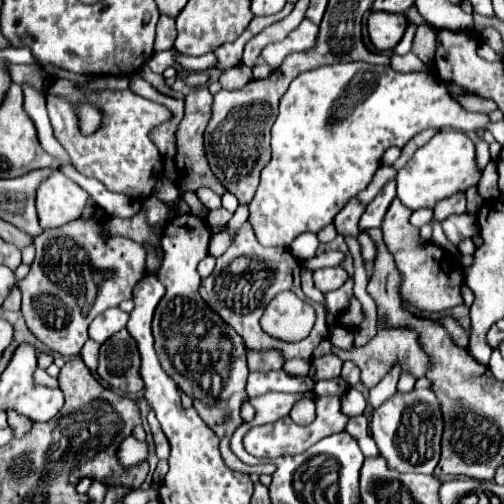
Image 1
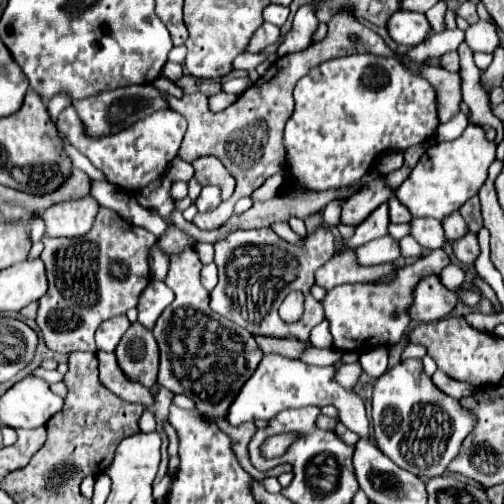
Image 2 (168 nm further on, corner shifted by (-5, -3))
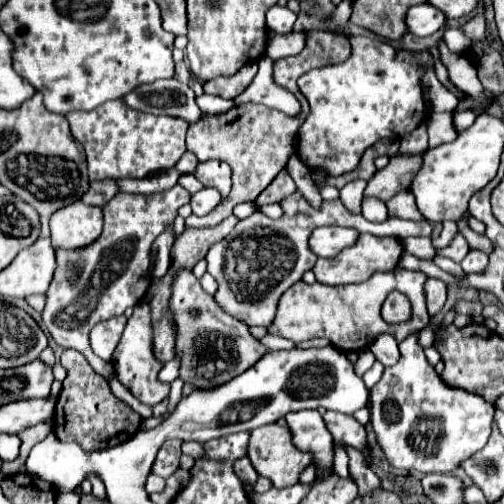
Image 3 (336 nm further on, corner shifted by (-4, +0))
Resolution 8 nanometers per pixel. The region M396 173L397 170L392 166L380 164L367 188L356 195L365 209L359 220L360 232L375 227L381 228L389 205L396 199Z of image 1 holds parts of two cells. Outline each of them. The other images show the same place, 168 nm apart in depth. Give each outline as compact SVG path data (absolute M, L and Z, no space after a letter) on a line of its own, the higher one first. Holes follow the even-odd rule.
M380 164L367 188L356 195L356 198L360 200L360 204L367 206L367 204L369 204L370 201L379 194L379 190L384 187L385 183L388 182L389 179L396 178L396 173L397 170L393 169L392 166Z
M396 178L389 179L379 190L379 194L364 206L365 211L359 220L360 232L366 232L375 227L381 228L384 215L393 199L396 199Z

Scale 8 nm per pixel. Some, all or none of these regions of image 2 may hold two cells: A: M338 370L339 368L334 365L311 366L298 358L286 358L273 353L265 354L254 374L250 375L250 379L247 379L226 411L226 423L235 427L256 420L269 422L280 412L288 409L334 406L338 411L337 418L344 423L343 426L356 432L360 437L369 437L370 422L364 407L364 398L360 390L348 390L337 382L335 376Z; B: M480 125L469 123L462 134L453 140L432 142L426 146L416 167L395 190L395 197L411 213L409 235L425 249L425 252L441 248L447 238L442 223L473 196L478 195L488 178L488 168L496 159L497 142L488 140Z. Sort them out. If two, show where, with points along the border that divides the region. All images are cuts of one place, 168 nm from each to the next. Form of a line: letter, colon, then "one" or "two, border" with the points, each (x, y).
A: one
B: two, border (413, 217), (433, 217), (441, 223)

